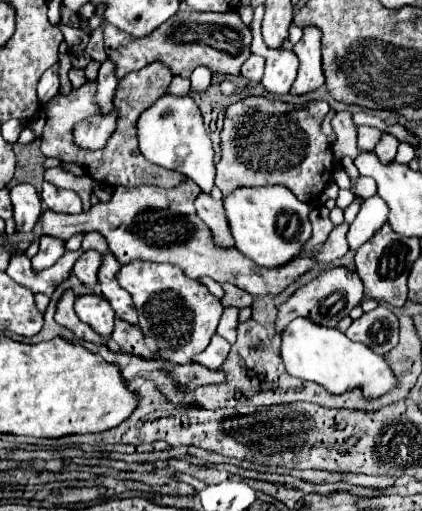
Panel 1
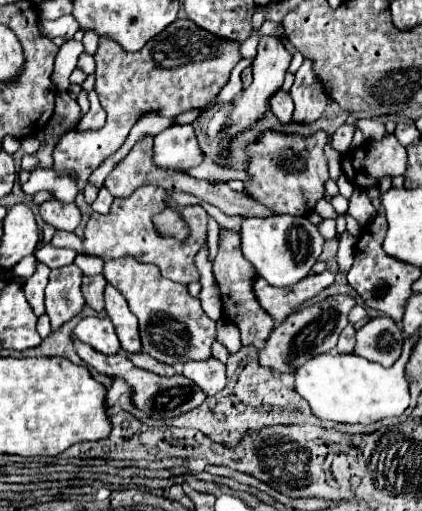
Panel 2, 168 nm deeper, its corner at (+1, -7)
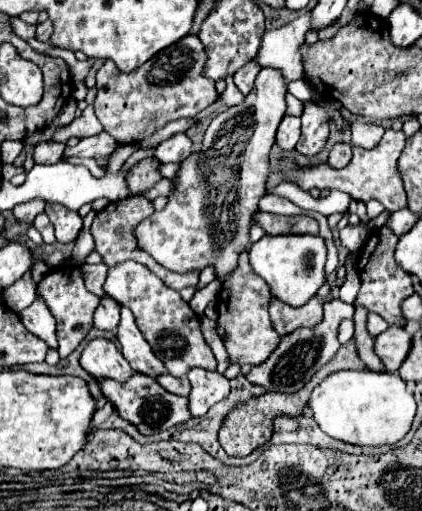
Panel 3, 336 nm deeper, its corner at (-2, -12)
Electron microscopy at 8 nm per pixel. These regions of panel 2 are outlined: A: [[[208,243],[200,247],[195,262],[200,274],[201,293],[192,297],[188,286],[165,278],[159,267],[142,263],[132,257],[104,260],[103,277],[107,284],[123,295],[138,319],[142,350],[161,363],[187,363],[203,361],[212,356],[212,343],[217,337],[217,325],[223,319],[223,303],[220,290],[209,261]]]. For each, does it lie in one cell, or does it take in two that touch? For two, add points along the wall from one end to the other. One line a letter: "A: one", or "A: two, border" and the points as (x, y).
A: two, border (198, 298), (202, 309), (217, 322)

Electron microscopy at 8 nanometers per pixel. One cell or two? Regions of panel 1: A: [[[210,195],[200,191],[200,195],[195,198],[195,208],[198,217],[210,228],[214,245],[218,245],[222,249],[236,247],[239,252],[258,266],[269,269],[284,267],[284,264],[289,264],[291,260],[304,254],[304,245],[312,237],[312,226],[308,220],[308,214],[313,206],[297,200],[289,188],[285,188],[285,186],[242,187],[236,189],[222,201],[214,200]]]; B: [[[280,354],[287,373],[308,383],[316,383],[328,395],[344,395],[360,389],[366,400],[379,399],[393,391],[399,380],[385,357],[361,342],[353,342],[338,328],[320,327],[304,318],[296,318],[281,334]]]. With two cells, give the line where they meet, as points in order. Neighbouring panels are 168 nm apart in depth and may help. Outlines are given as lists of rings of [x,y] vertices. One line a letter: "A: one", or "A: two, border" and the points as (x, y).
A: two, border (222, 200), (228, 227), (235, 246)
B: one

